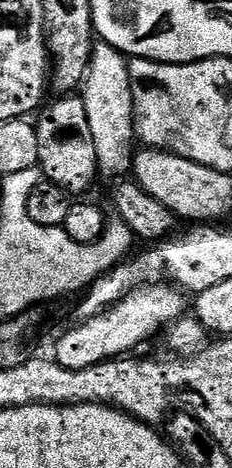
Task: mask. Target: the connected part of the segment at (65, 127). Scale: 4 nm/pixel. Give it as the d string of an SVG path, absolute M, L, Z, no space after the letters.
M66 93L55 103L47 102L41 108L36 119L38 128L38 166L42 168L44 179L54 183L71 197L82 197L100 175L98 170L99 140L96 138L96 127L90 124L92 112L84 105L81 97Z

